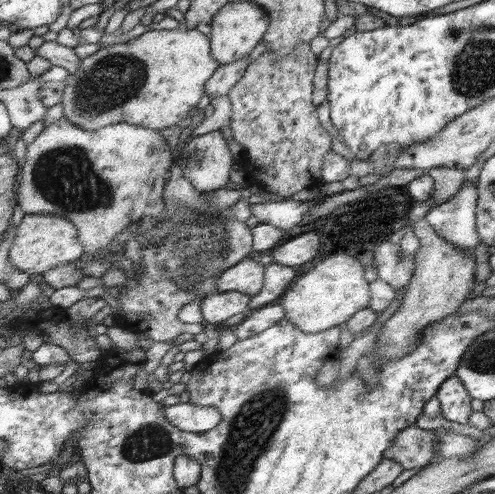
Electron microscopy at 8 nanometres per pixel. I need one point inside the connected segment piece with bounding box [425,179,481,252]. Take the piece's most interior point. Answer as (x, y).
(455, 220)

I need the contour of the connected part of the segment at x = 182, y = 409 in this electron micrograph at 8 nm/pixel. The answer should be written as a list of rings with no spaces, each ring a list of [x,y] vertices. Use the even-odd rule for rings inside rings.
[[[178,403],[175,406],[165,406],[164,417],[184,432],[208,432],[216,428],[222,420],[222,413],[214,406],[194,406],[188,403]]]

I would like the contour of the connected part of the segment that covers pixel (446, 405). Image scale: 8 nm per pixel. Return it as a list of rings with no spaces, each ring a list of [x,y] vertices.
[[[458,377],[447,379],[447,382],[439,388],[439,392],[436,392],[435,397],[439,401],[444,418],[460,424],[469,422],[468,418],[473,412],[471,408],[473,398]]]

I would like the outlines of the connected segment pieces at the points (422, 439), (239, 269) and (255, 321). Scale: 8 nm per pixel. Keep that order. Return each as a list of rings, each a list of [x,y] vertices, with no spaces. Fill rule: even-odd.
[[[414,425],[399,432],[391,448],[384,452],[384,457],[400,463],[404,470],[419,470],[436,458],[435,445],[436,432],[433,428],[423,429]]]
[[[246,258],[220,276],[216,290],[220,293],[236,291],[253,297],[262,290],[264,282],[266,282],[266,267],[259,261]]]
[[[280,302],[250,310],[236,330],[233,330],[233,334],[237,336],[237,340],[250,338],[282,321],[284,316],[286,316],[286,309],[280,305]]]

